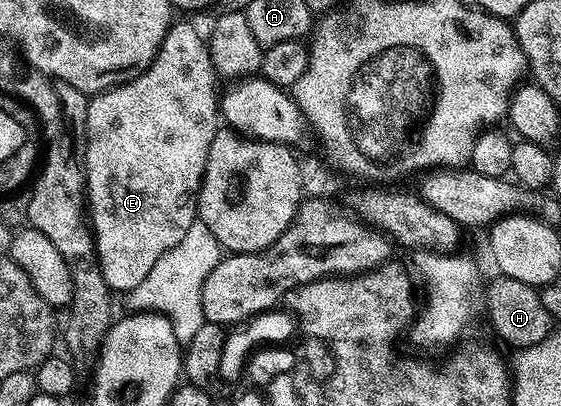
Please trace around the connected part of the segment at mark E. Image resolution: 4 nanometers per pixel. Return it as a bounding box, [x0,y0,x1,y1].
[83,23,221,294]

